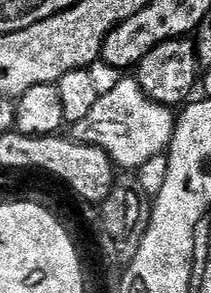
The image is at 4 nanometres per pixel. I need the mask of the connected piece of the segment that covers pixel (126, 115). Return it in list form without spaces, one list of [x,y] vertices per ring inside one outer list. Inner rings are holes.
[[[122,78],[114,90],[100,94],[98,102],[94,102],[94,110],[90,110],[82,122],[71,125],[70,135],[73,140],[106,150],[117,169],[139,170],[150,158],[167,153],[177,119],[173,109],[146,98],[135,78]]]

